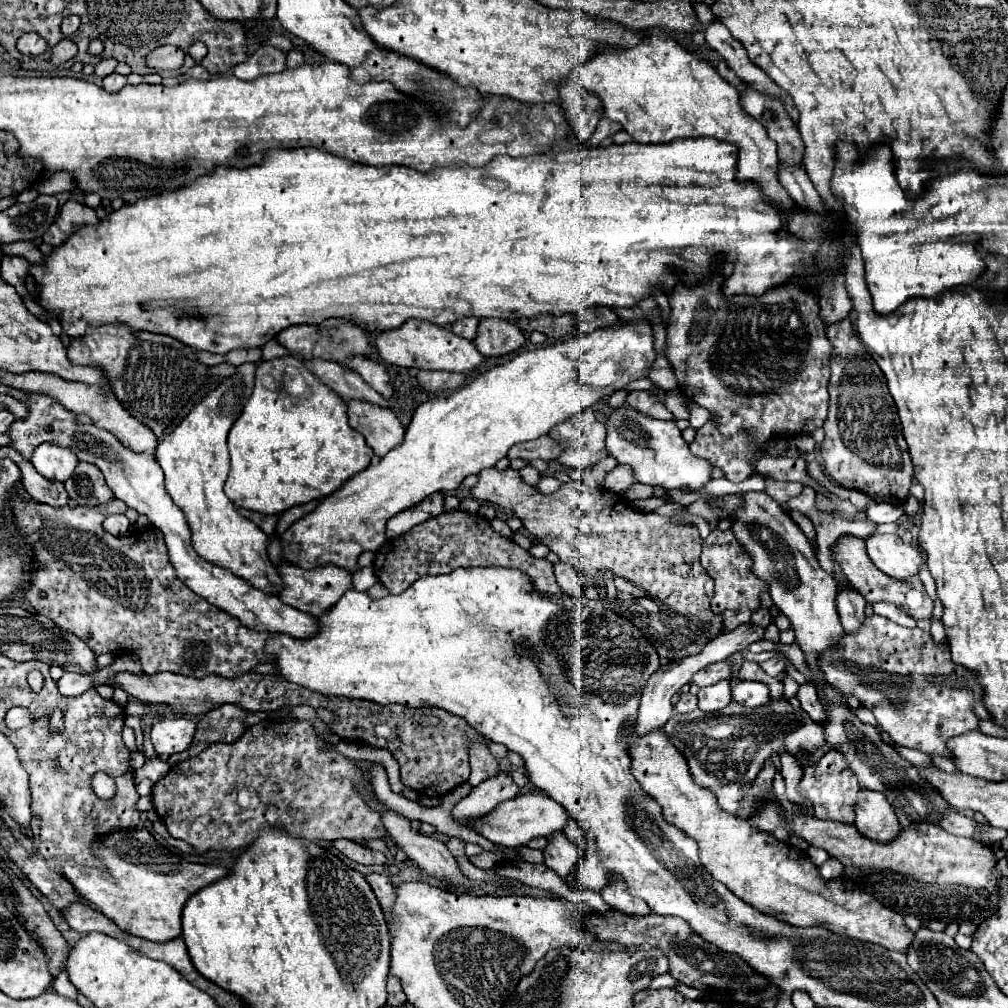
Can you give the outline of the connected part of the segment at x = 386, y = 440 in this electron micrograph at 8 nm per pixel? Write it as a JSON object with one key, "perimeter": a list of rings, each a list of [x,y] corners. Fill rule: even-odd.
{"perimeter":[[[345,400],[349,406],[349,424],[361,432],[373,452],[383,458],[405,438],[405,428],[391,410],[381,410],[369,402]]]}

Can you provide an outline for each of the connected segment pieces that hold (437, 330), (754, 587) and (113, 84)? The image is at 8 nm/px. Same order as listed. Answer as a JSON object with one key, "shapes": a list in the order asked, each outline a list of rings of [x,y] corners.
{"shapes":[[[[407,320],[401,328],[379,334],[375,344],[377,344],[379,356],[385,362],[397,364],[397,366],[407,366],[407,368],[415,366],[415,368],[421,368],[421,370],[471,372],[471,370],[479,368],[481,362],[485,360],[471,340],[459,338],[451,330],[447,330],[443,326],[437,326],[437,324],[429,324],[425,320]]],[[[713,530],[703,540],[703,554],[701,554],[703,568],[713,576],[715,580],[715,596],[711,600],[711,610],[721,616],[723,632],[731,632],[737,628],[737,620],[751,620],[751,614],[761,604],[761,594],[769,590],[769,584],[755,576],[751,572],[753,560],[749,552],[741,546],[741,542],[735,538],[733,530]]],[[[113,72],[113,74],[105,76],[101,84],[103,84],[105,90],[109,90],[109,92],[117,92],[117,90],[121,90],[121,88],[127,84],[127,76],[121,76],[121,74]]]]}

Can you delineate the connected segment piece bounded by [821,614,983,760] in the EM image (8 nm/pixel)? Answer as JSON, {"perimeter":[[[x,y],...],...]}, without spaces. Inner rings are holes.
{"perimeter":[[[875,614],[863,622],[857,634],[845,634],[841,650],[825,654],[821,670],[845,698],[857,696],[897,746],[953,760],[945,742],[969,730],[979,730],[973,706],[975,698],[983,696],[983,686],[977,674],[955,664],[947,642],[933,642],[931,634],[921,628],[905,628]]]}

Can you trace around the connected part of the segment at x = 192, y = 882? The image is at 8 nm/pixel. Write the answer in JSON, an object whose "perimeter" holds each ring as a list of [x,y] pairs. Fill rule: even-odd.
{"perimeter":[[[143,826],[109,832],[97,838],[91,850],[103,868],[89,868],[67,860],[61,866],[61,874],[81,898],[111,918],[121,930],[155,942],[177,938],[181,934],[181,910],[189,894],[195,894],[229,872],[215,864],[187,862],[181,854],[161,846]]]}

